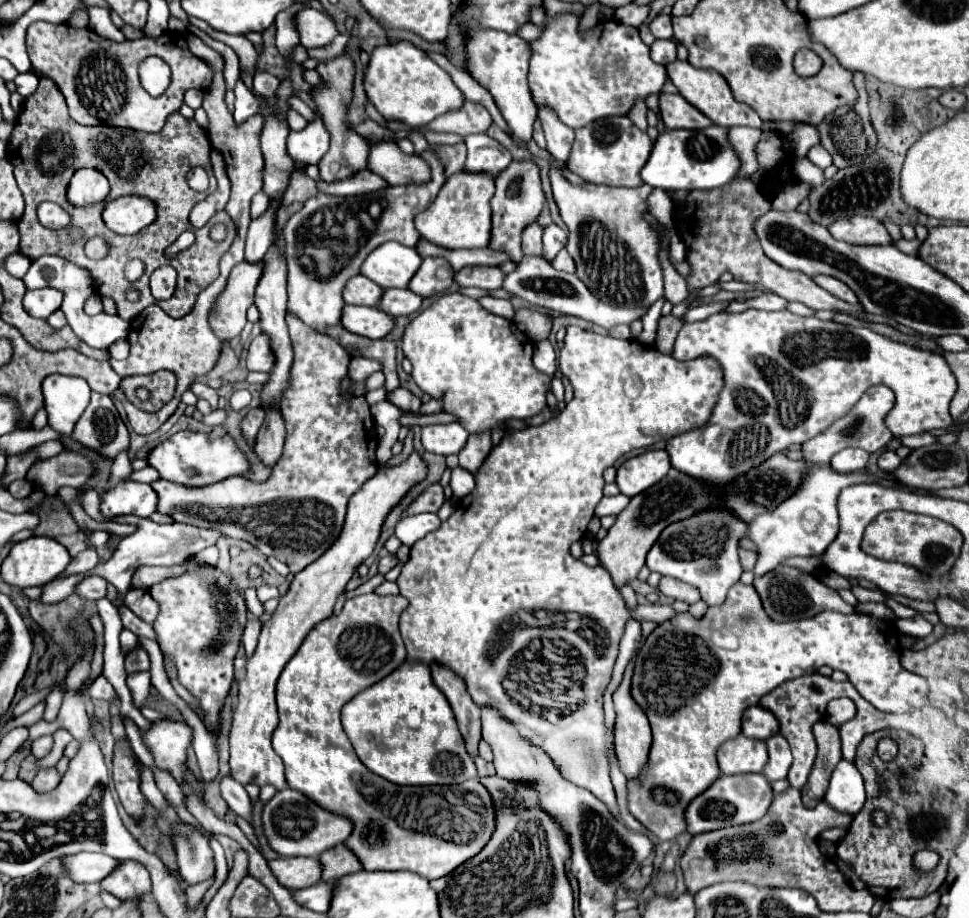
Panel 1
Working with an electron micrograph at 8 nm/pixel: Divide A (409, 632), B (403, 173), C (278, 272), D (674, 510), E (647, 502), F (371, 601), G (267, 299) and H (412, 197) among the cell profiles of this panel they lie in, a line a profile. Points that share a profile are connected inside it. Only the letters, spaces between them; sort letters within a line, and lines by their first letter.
A
B
C G
D E
F
H

